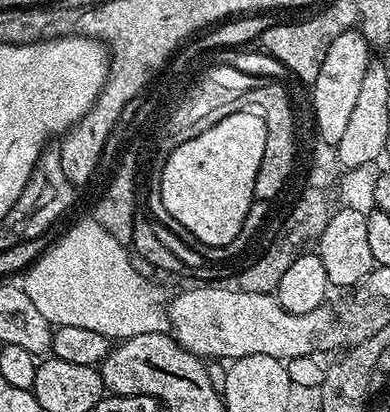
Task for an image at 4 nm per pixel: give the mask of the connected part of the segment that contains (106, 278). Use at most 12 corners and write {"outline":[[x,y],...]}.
{"outline":[[97,221],[25,270],[51,326],[165,333],[162,289]]}

